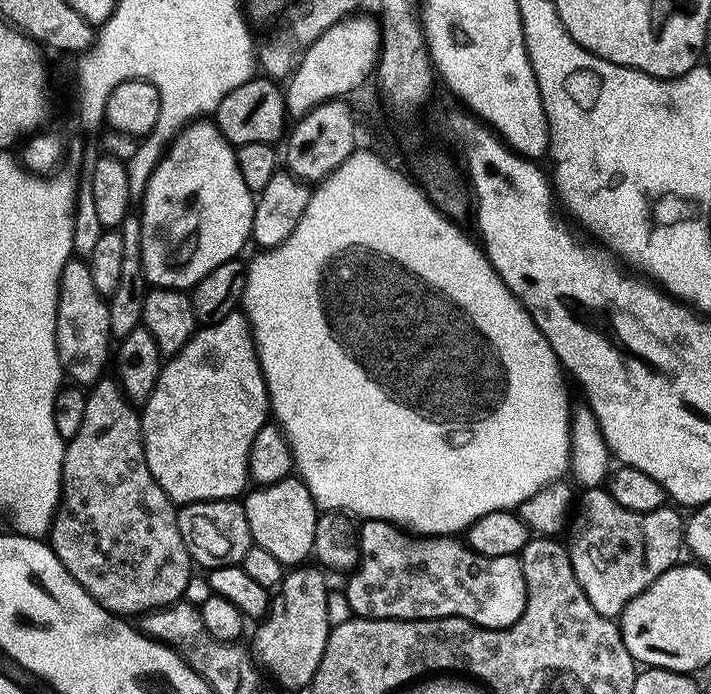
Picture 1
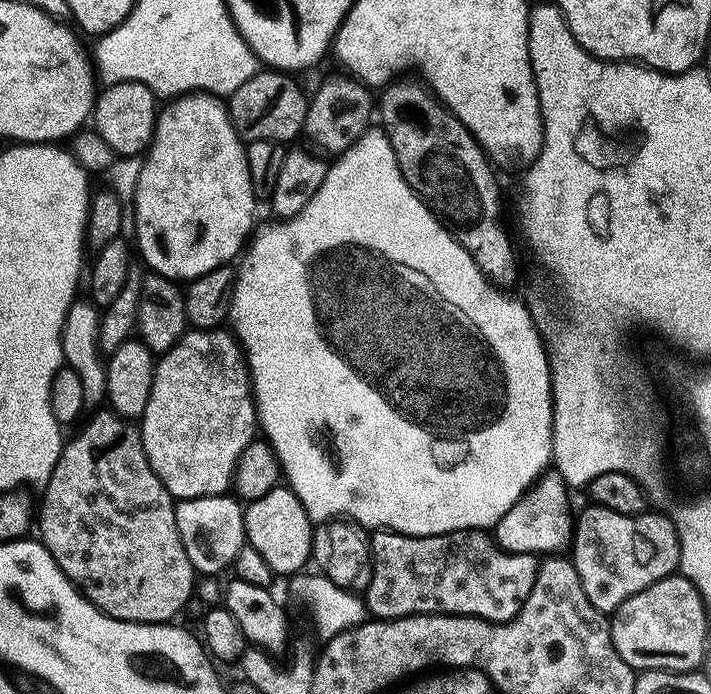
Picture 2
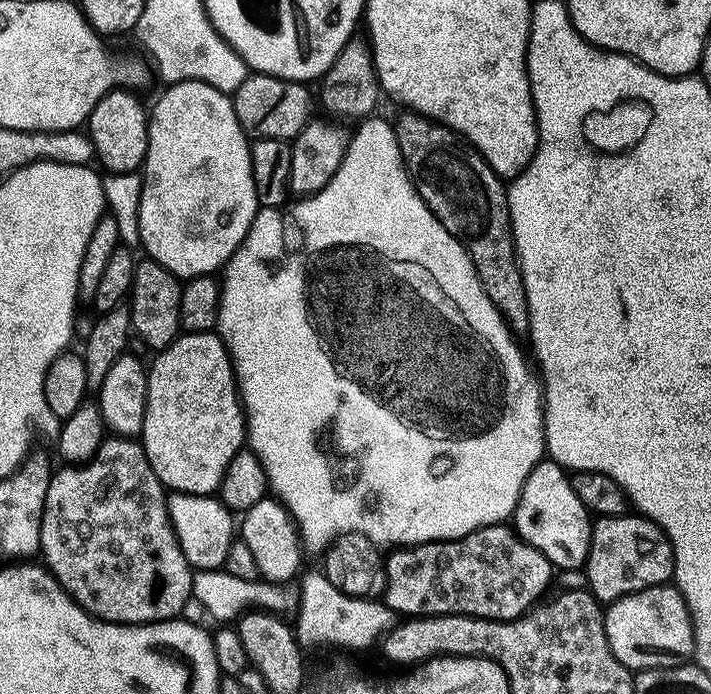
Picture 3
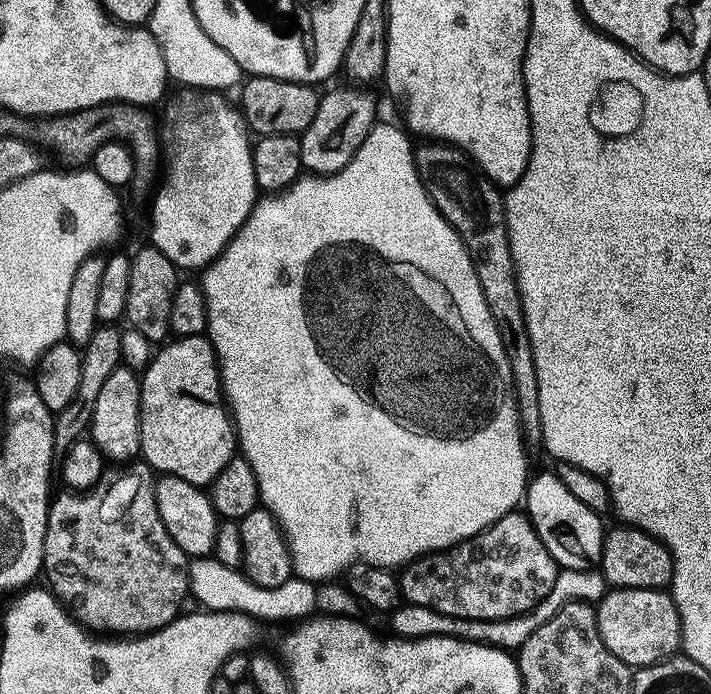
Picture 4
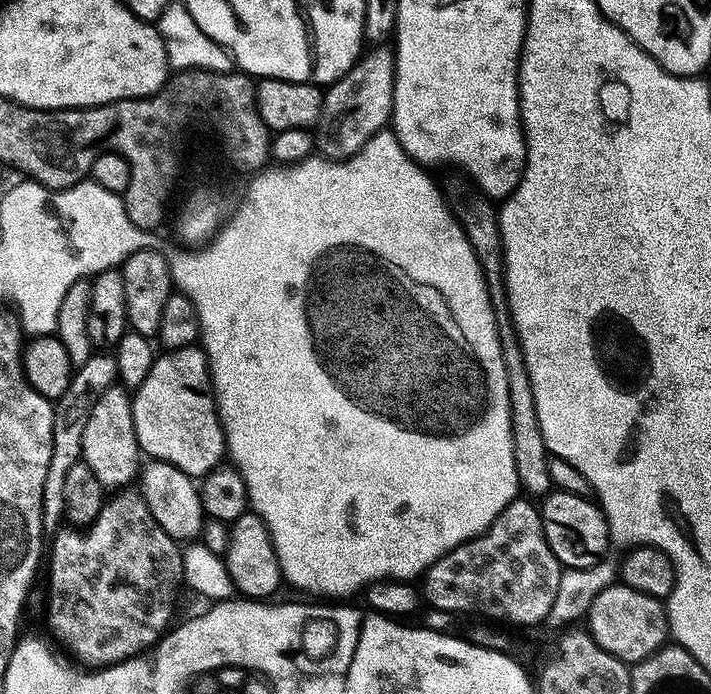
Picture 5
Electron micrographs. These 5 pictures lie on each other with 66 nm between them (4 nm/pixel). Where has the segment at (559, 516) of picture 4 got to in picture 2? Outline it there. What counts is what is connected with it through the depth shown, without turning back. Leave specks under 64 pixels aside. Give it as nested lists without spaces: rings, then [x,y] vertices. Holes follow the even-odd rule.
[[[552,470],[540,477],[535,484],[529,488],[526,495],[518,501],[506,514],[496,523],[494,529],[494,539],[502,550],[522,554],[523,556],[539,557],[540,552],[544,554],[564,554],[572,547],[574,539],[574,512],[572,516],[572,500],[570,497],[568,483],[561,478],[559,471]]]

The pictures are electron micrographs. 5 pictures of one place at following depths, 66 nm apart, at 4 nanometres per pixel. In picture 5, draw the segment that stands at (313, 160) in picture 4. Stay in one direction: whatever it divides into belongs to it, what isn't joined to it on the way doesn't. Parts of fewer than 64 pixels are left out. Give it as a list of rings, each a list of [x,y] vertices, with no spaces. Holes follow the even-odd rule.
[[[376,46],[361,55],[351,72],[324,92],[324,112],[314,132],[319,155],[333,162],[357,156],[379,132],[391,125],[395,89],[395,51],[388,46]]]

